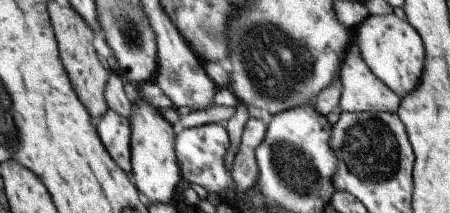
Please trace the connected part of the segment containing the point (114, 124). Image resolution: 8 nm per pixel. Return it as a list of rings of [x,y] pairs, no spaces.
[[[109,108],[95,123],[97,133],[109,155],[127,175],[131,175],[131,136],[128,119]]]

